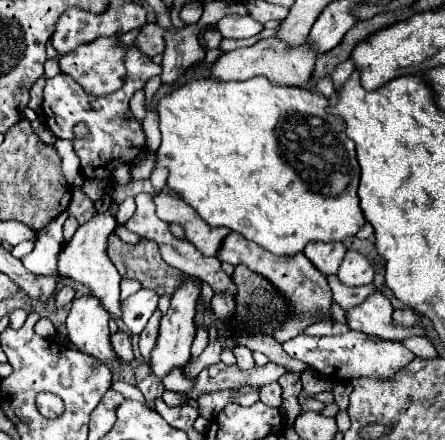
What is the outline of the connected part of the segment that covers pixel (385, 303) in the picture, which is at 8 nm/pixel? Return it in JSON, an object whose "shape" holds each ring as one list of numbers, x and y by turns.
{"shape":[[373,291,361,305,351,307,345,311,347,325,355,331,367,333,367,335,379,335,381,339,389,341,401,341,411,335,423,335,421,327,397,327,391,321,393,305,381,291]]}

